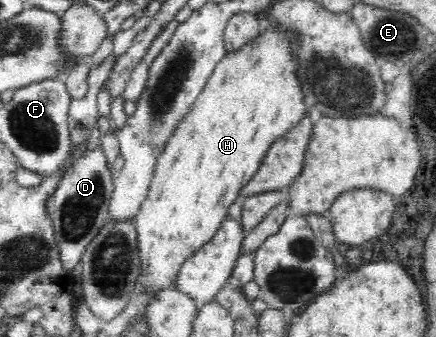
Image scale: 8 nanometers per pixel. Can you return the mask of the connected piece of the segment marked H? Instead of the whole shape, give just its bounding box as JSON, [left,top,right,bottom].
[135,23,308,296]

